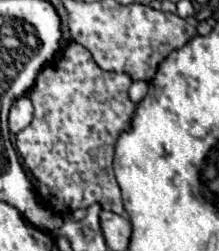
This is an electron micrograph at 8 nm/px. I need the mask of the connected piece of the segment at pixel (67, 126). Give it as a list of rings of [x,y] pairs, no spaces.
[[[74,41],[66,45],[58,61],[48,63],[40,71],[32,91],[28,93],[28,97],[34,103],[34,121],[16,135],[16,147],[26,169],[36,179],[40,199],[44,199],[48,211],[62,215],[76,209],[88,209],[94,203],[100,203],[102,209],[106,211],[124,213],[120,187],[112,171],[112,157],[120,133],[130,129],[136,111],[136,103],[132,103],[128,97],[130,85],[132,85],[132,77],[128,77],[126,73],[102,71],[92,59],[90,51]]]

